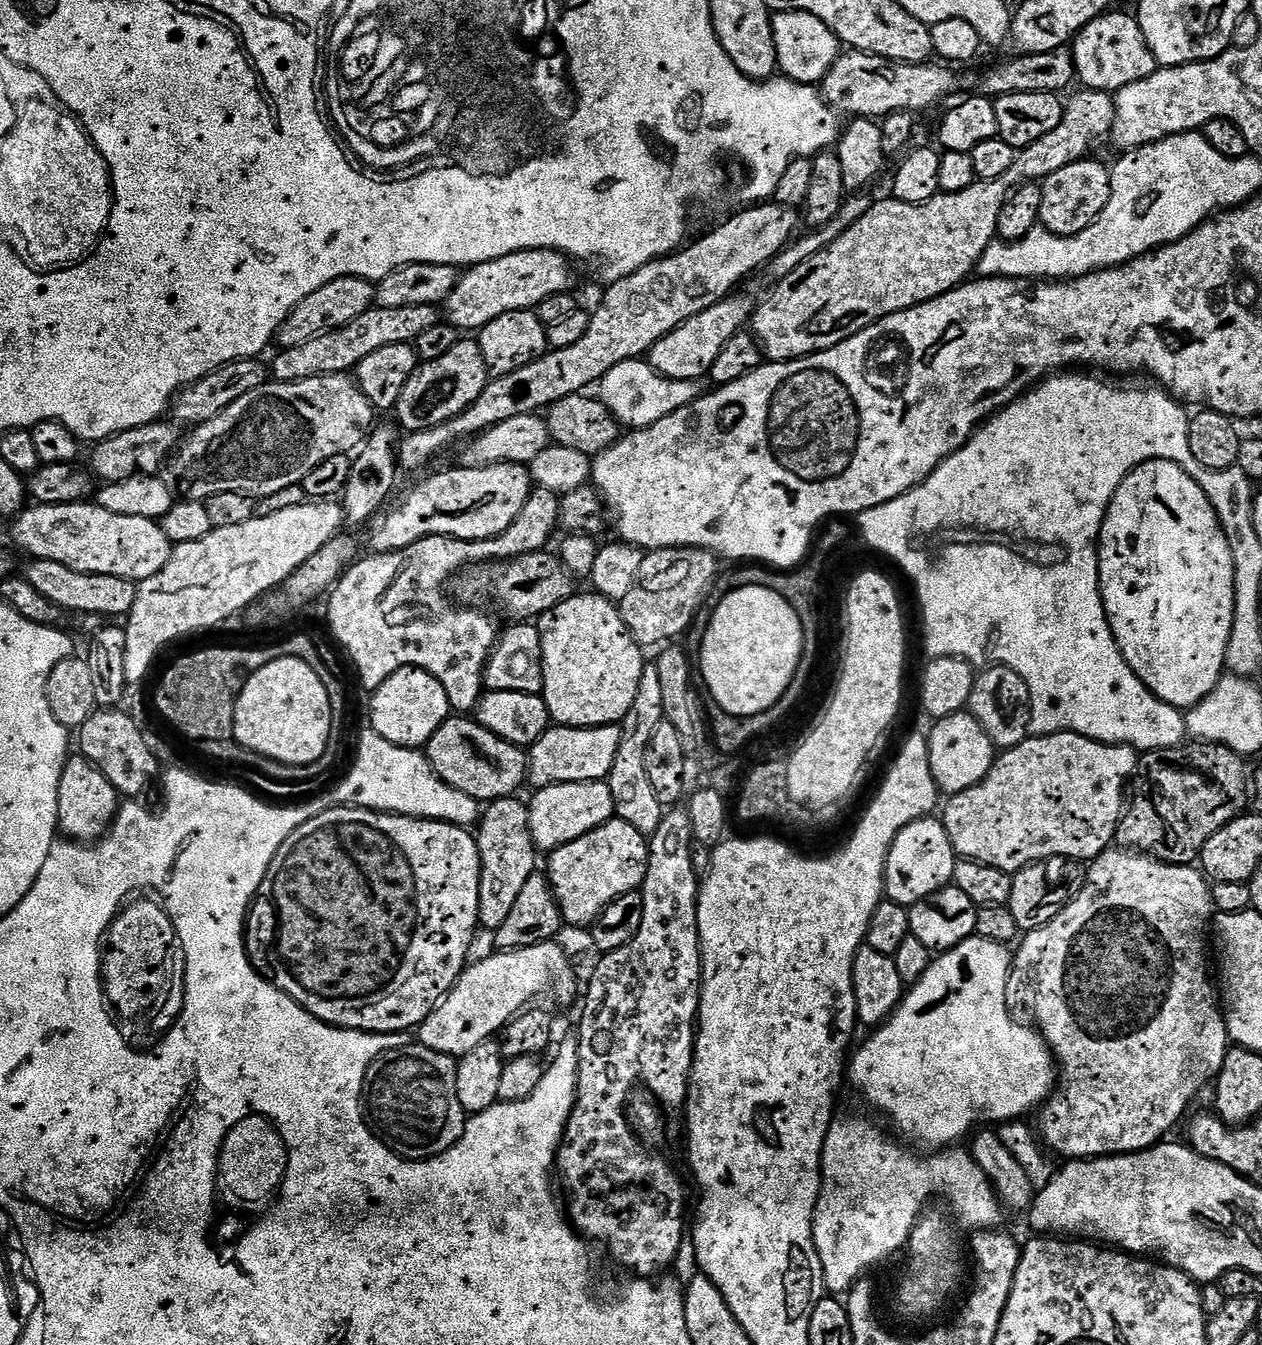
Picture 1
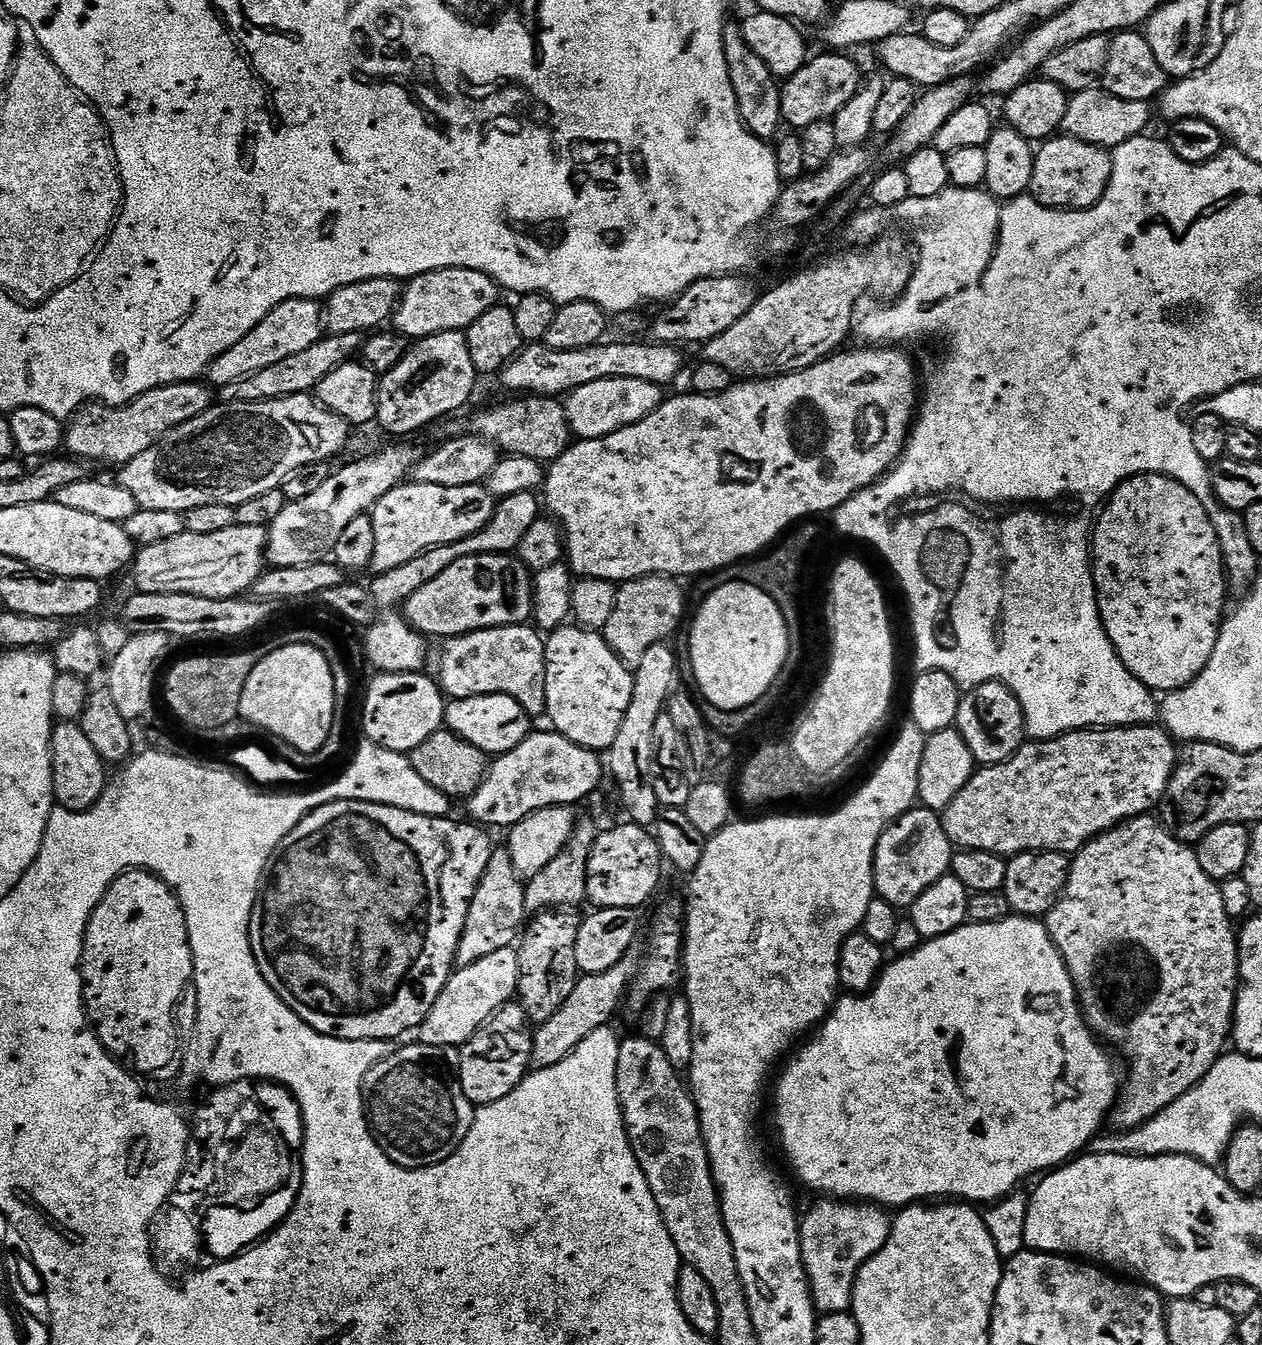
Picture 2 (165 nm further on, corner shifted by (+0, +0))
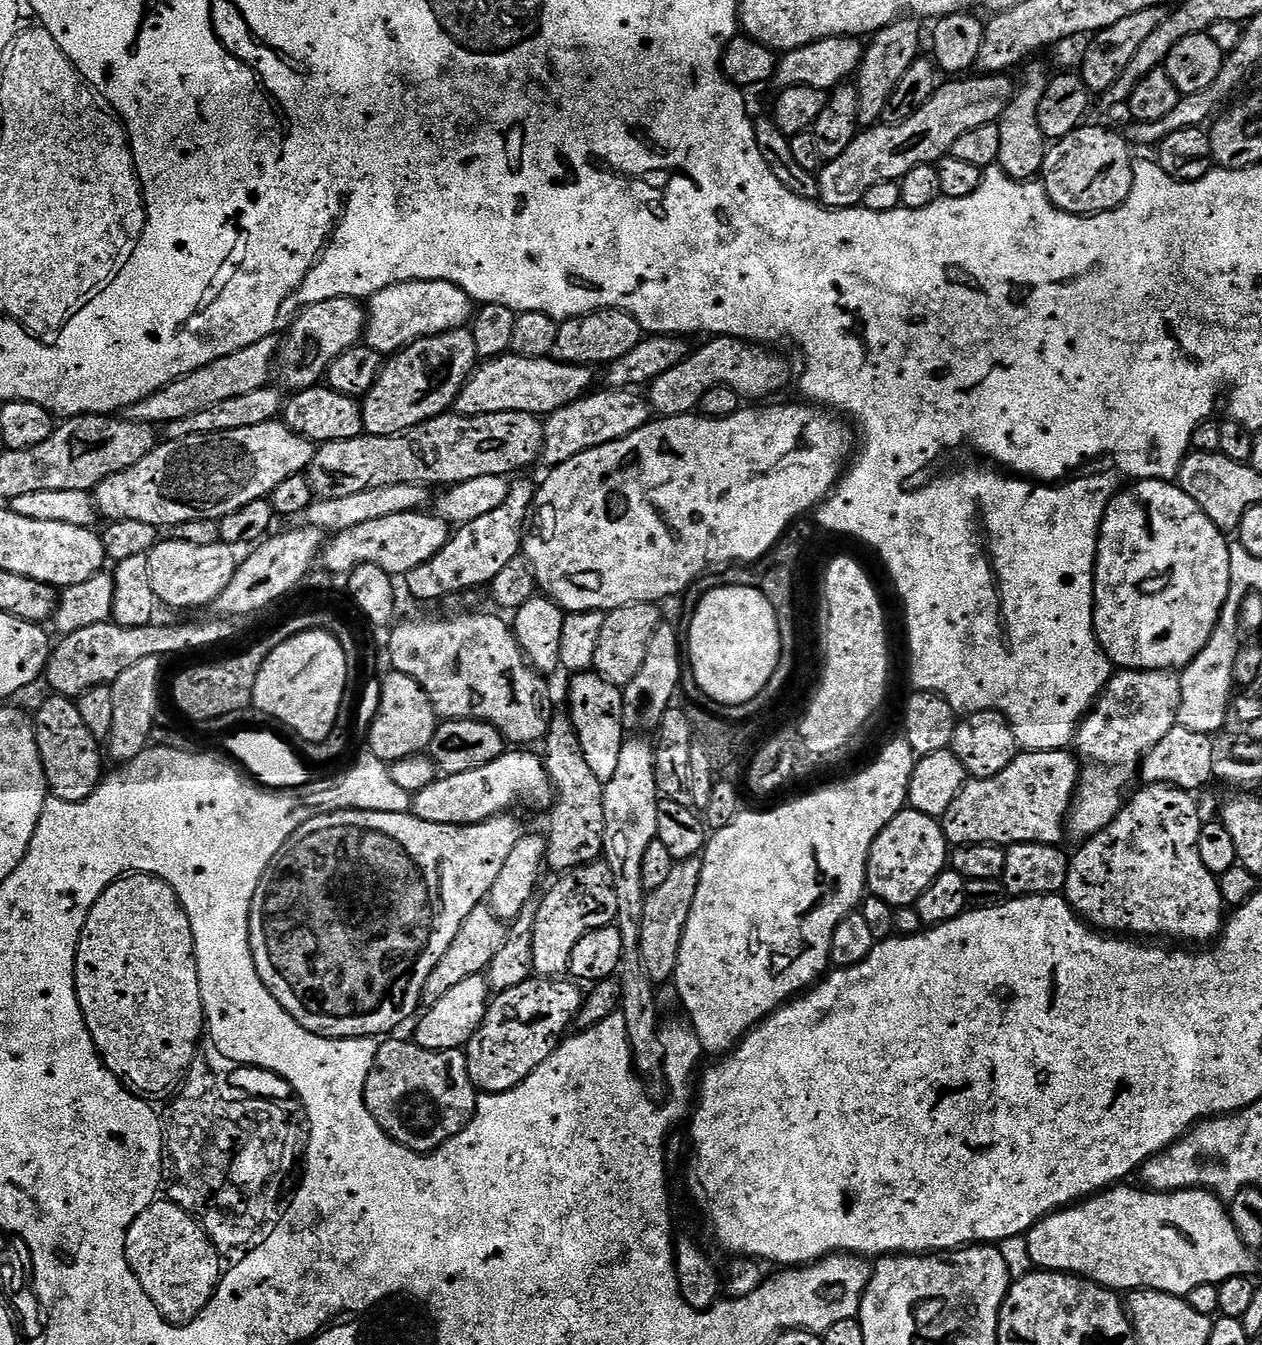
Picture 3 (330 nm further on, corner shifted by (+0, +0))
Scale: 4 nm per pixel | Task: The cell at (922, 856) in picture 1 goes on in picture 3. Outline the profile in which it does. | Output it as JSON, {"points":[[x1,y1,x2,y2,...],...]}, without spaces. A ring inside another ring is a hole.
{"points":[[905,810,899,812,874,838,868,855,867,891,893,908,907,908,945,871,950,860,950,845,941,821,935,816]]}

